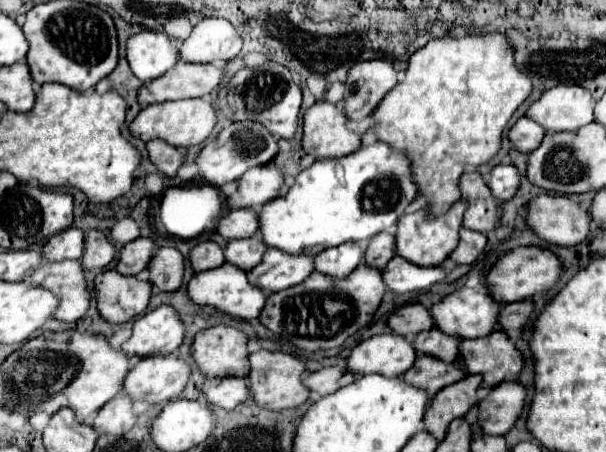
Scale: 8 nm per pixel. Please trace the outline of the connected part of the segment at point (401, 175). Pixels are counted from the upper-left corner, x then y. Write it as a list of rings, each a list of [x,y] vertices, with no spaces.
[[[377,141],[341,159],[315,161],[309,169],[301,171],[285,195],[279,195],[277,199],[269,201],[259,211],[261,241],[267,247],[277,247],[291,255],[305,251],[323,251],[327,247],[335,247],[347,241],[363,243],[369,237],[397,225],[397,219],[405,213],[405,207],[415,199],[415,195],[417,189],[411,181],[411,169],[405,155]]]

